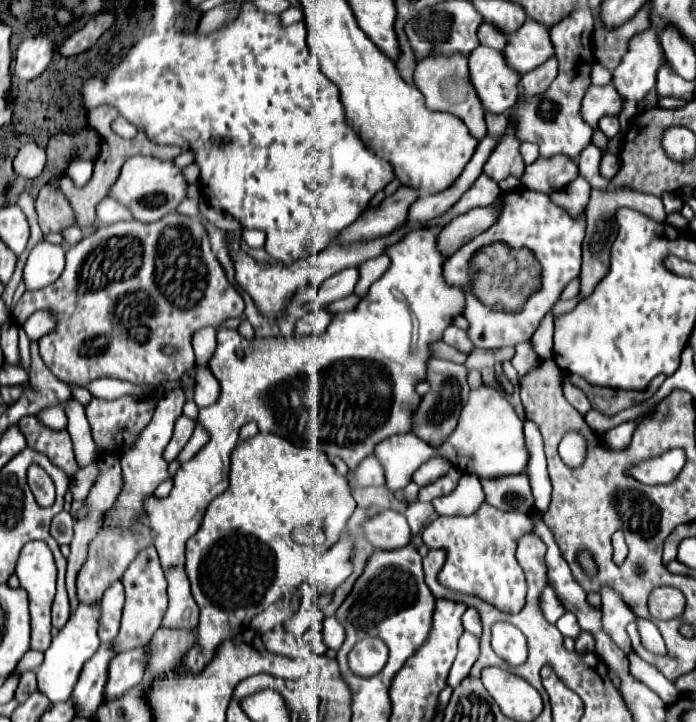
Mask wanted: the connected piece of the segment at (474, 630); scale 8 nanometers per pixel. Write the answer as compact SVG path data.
M468 607L462 615L462 625L464 625L464 631L480 637L482 635L482 623L480 623L480 617L478 617L478 611L474 607Z

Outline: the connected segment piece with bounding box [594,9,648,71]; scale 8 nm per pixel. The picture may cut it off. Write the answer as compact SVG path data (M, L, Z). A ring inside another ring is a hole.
M640 9L628 23L612 31L594 31L594 55L600 65L614 71L626 53L626 43L636 31L644 31L648 23L648 11Z

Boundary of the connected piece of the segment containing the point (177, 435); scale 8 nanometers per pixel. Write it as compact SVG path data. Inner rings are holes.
M188 417L176 419L172 439L170 439L170 443L168 443L168 449L164 449L164 459L166 459L166 461L172 461L172 459L182 451L182 447L184 447L186 441L190 439L192 431L194 431L194 421L192 421L192 419L188 419Z

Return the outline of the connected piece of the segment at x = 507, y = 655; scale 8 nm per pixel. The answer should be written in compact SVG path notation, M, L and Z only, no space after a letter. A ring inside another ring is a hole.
M496 623L492 627L492 649L510 667L518 667L528 657L526 639L520 629L510 623Z

